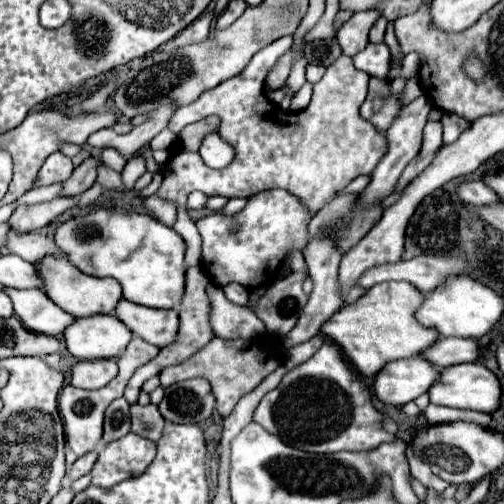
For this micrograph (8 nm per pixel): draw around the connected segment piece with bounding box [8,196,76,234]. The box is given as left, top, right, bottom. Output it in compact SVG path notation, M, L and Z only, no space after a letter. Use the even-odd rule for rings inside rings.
M58 196L44 204L34 204L34 206L22 204L14 210L8 224L10 224L10 230L16 230L18 234L26 234L50 224L58 214L62 214L72 206L76 206L76 198L64 198L64 196Z

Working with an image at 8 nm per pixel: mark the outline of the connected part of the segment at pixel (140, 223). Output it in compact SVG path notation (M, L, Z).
M98 208L60 224L54 240L68 260L84 274L116 278L122 284L124 298L134 304L176 308L182 302L186 286L186 242L174 228L164 226L148 214L136 214L122 208Z

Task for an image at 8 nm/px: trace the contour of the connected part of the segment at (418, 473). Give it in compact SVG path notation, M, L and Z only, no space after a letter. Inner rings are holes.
M406 454L406 460L410 464L410 474L416 480L420 480L424 486L430 486L430 488L434 488L438 492L442 492L444 488L448 488L448 482L444 482L442 478L438 478L436 474L432 474L428 462L422 462L422 458L418 458L414 454Z

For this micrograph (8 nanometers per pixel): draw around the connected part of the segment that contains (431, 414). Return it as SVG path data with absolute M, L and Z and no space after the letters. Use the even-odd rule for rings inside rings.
M430 404L424 410L424 416L428 418L428 422L434 424L446 424L446 422L456 422L456 420L464 420L464 422L478 422L480 426L488 426L492 416L490 414L482 414L482 412L472 412L472 410L456 410L456 408L446 408L446 406L436 406Z

